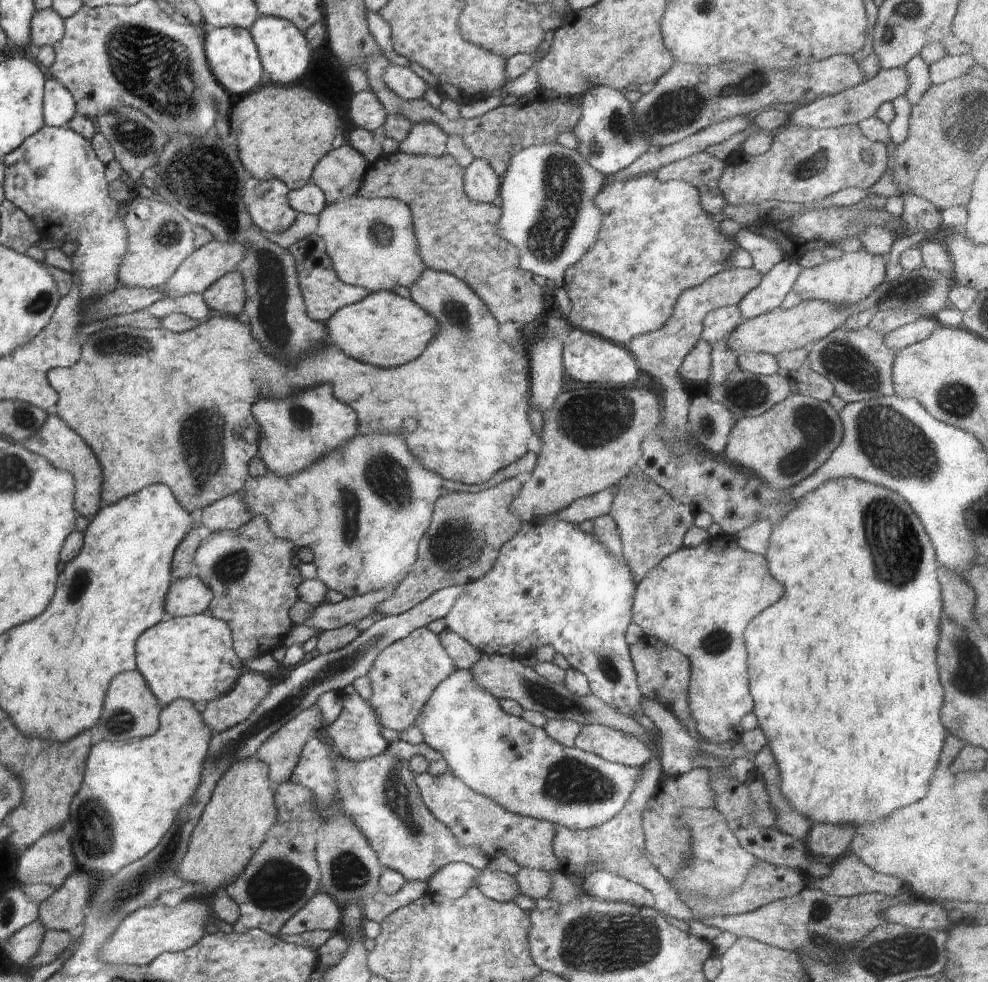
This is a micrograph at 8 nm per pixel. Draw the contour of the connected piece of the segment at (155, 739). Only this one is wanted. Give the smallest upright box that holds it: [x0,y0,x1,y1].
[62,699,213,875]

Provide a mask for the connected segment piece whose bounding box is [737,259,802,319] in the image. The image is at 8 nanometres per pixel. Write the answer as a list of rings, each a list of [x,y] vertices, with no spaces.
[[[782,260],[770,272],[763,274],[762,282],[750,290],[737,305],[743,318],[752,319],[781,307],[788,292],[798,280],[802,266],[796,261]]]

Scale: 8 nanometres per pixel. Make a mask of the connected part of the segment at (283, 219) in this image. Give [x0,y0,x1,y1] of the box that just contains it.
[242,180,298,232]

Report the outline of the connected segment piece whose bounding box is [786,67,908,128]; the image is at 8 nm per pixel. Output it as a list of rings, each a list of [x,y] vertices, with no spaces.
[[[902,68],[882,69],[874,78],[862,84],[848,88],[834,96],[818,97],[810,104],[804,104],[787,114],[786,126],[800,126],[800,128],[834,128],[844,125],[856,125],[871,116],[875,117],[880,104],[903,96],[908,89],[908,72]]]

